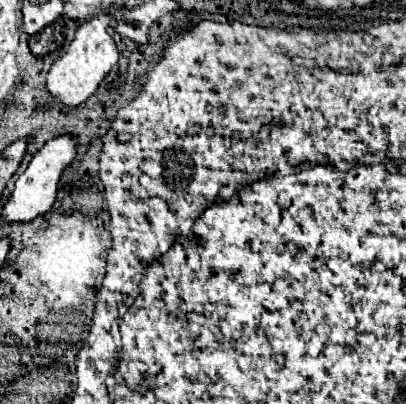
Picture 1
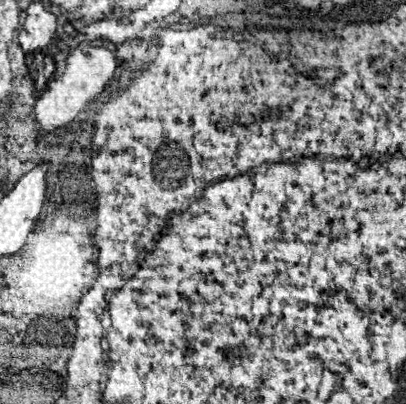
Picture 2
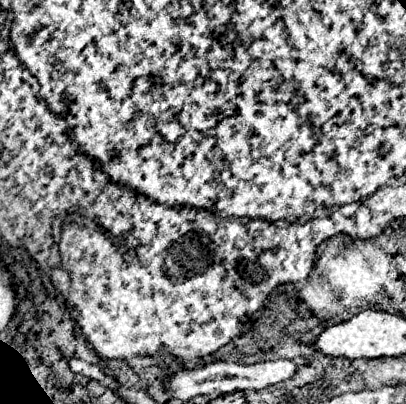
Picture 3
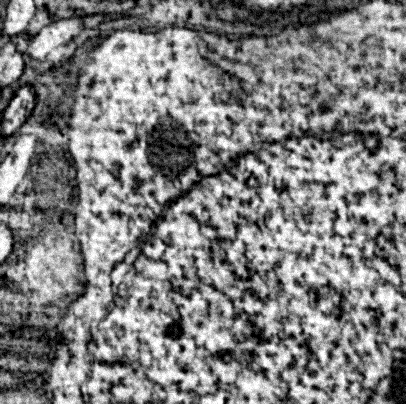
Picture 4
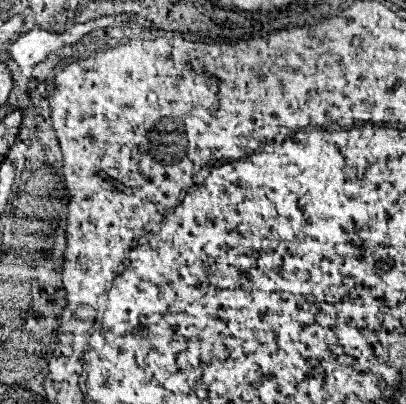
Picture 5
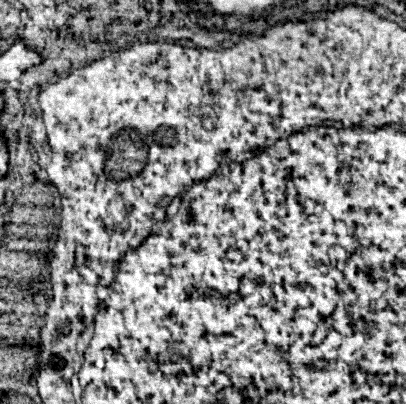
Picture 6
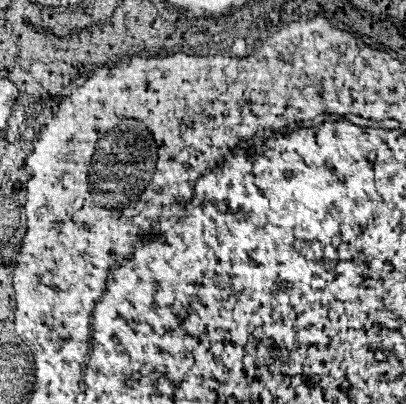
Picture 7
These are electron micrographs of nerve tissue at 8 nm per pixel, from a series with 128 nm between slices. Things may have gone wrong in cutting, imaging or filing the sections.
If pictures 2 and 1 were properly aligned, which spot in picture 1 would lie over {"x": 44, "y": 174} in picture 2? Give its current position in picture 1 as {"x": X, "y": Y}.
{"x": 43, "y": 174}

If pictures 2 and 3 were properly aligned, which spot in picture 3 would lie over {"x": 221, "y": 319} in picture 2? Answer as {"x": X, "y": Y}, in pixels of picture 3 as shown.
{"x": 282, "y": 112}

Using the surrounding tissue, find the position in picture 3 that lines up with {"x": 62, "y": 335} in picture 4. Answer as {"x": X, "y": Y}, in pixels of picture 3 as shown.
{"x": 395, "y": 226}

